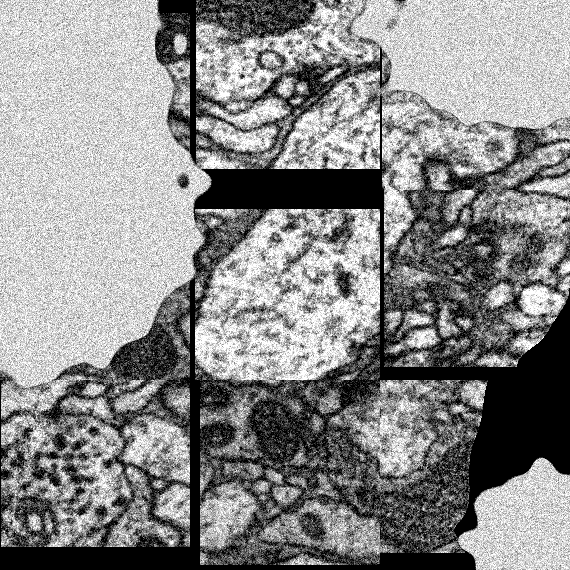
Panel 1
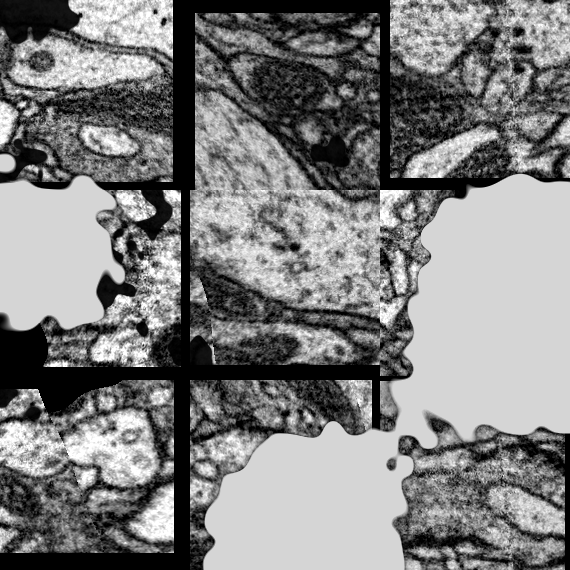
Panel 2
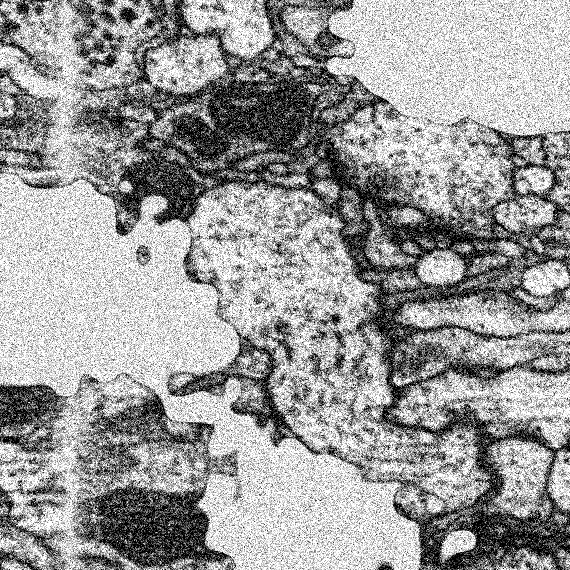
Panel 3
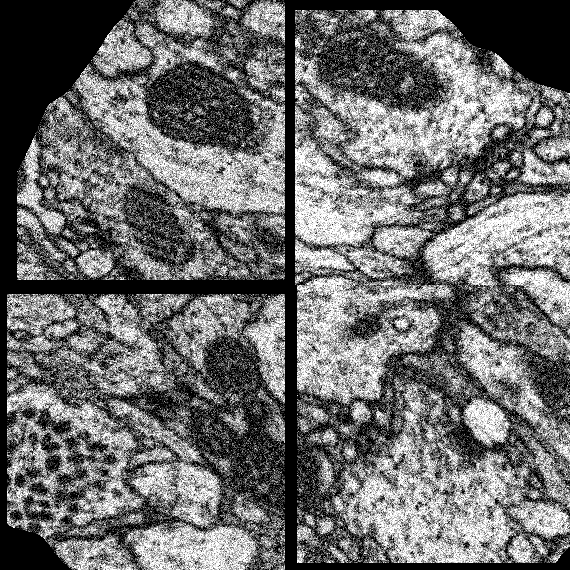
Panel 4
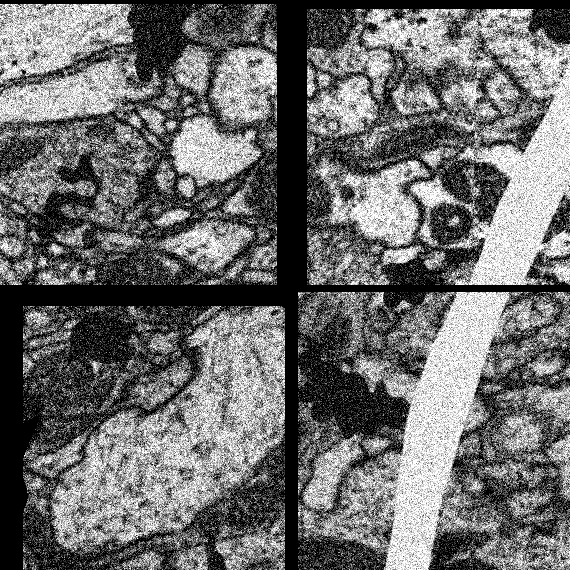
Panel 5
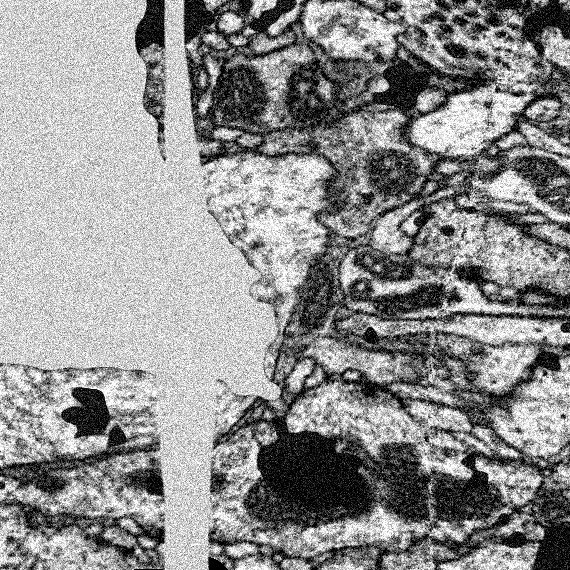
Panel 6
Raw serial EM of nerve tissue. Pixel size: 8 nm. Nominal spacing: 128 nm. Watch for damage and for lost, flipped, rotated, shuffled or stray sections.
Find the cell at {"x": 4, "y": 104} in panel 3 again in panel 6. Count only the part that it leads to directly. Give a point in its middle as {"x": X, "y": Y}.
{"x": 546, "y": 110}

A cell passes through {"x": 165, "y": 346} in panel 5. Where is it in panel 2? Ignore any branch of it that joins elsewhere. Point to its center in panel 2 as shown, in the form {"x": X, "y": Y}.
{"x": 310, "y": 134}

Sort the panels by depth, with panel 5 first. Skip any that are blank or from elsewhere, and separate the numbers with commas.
5, 2, 6, 1, 3, 4

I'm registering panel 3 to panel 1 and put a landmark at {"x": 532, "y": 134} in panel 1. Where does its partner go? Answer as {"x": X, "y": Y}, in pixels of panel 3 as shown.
{"x": 514, "y": 451}

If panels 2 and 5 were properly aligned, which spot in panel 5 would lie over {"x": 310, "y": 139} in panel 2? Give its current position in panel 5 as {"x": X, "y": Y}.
{"x": 150, "y": 345}

